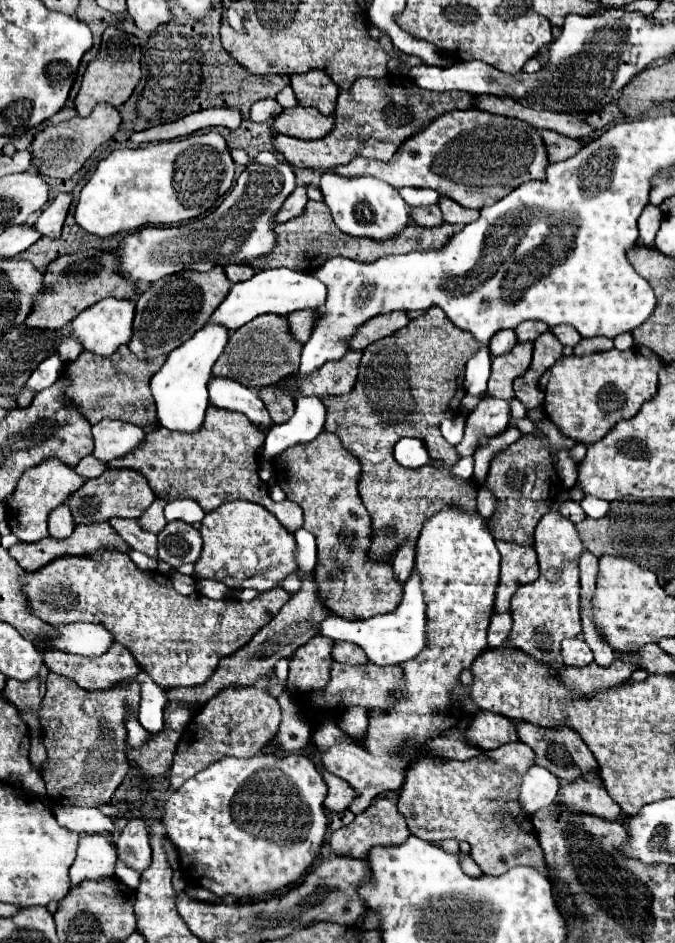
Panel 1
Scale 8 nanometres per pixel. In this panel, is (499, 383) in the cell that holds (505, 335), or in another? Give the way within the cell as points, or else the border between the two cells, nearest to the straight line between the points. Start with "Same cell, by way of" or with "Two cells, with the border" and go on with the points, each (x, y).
Two cells, with the border (492, 358), (502, 356), (502, 354), (507, 354), (518, 343)

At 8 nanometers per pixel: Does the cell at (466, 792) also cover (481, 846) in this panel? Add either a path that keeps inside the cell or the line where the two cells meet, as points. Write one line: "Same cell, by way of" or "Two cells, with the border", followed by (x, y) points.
Same cell, by way of (454, 799), (476, 829)

